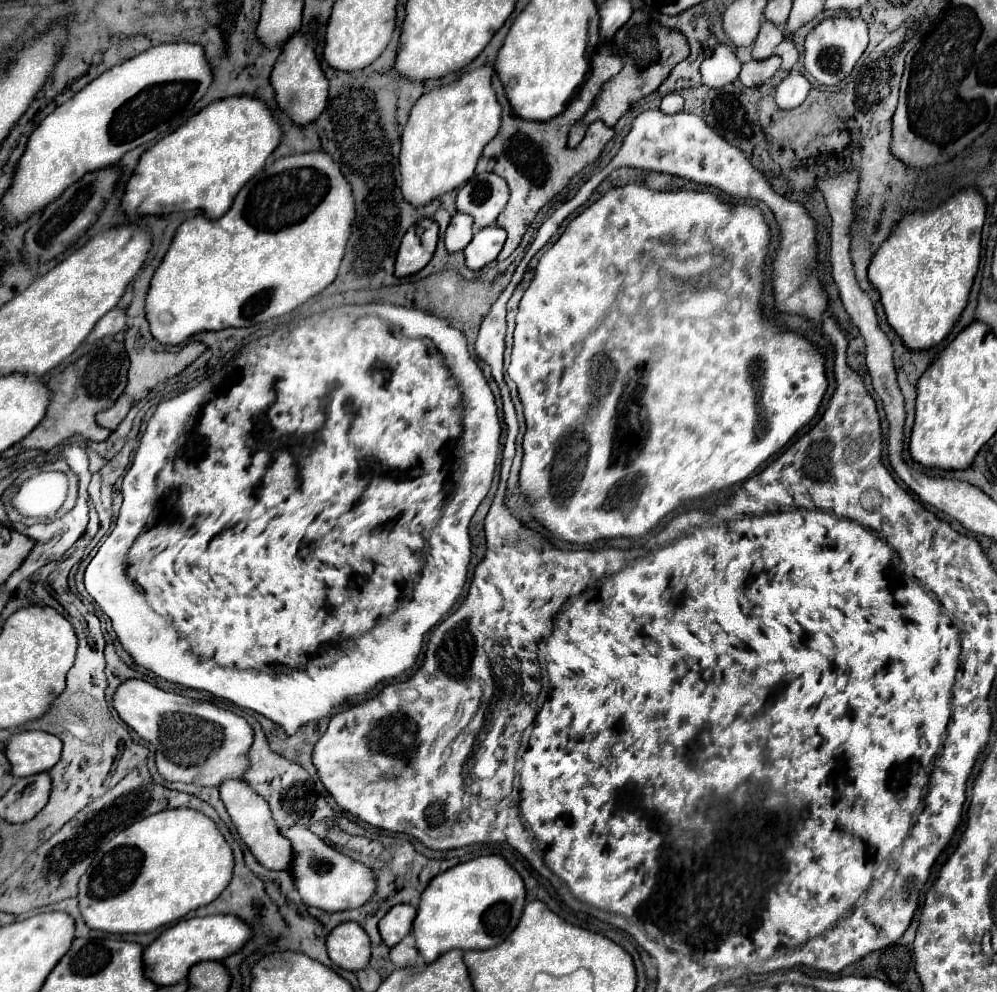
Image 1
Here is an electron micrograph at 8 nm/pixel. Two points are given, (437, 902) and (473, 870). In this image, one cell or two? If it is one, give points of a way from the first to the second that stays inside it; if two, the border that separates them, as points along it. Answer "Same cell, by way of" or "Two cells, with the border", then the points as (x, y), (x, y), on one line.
Same cell, by way of (441, 897), (450, 882)

